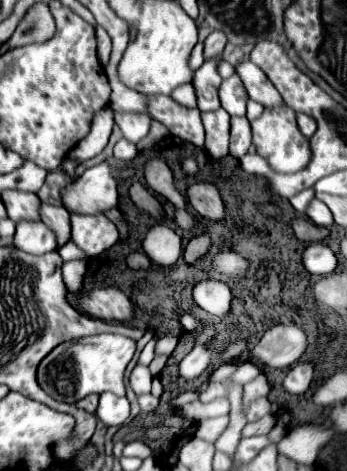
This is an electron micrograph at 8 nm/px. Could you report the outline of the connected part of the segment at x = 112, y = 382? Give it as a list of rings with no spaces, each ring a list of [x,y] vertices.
[[[102,333],[102,335],[90,335],[90,337],[80,337],[80,339],[72,339],[68,343],[62,343],[58,347],[54,347],[38,365],[38,385],[56,401],[64,401],[64,403],[76,403],[80,399],[84,399],[90,393],[104,393],[104,391],[112,391],[116,395],[126,395],[126,385],[124,385],[124,371],[128,367],[128,363],[132,361],[136,353],[136,341],[124,335],[112,335],[112,333]]]

